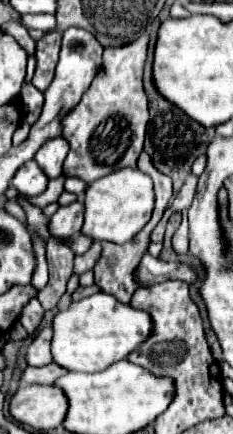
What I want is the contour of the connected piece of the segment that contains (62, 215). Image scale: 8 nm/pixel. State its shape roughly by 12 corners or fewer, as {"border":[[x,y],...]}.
{"border":[[81,201],[59,207],[51,233],[63,239],[79,235],[85,209]]}

